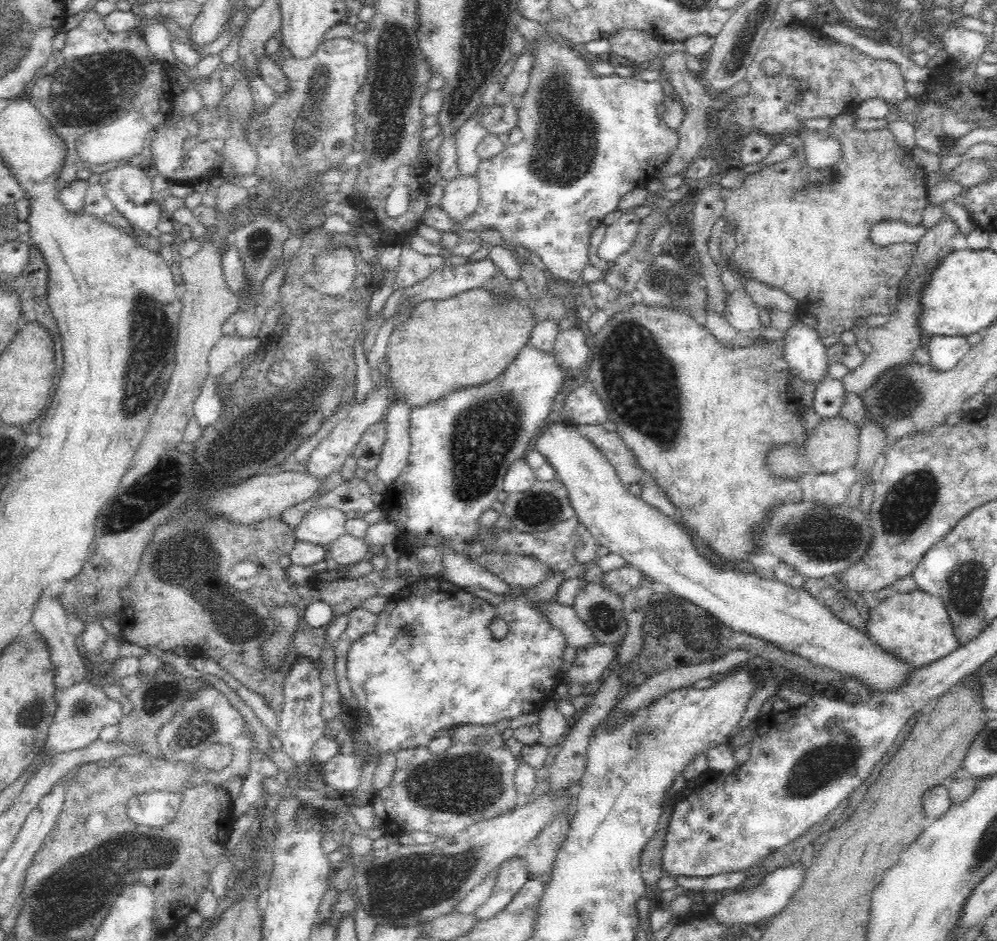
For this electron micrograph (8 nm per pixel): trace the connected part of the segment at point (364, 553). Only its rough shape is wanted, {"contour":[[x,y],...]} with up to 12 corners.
{"contour":[[344,531],[328,544],[328,558],[340,566],[369,559],[376,550],[364,537]]}

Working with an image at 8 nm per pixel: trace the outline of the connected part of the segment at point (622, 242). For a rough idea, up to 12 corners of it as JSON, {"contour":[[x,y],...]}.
{"contour":[[633,210],[605,230],[598,255],[614,260],[638,238],[642,218]]}

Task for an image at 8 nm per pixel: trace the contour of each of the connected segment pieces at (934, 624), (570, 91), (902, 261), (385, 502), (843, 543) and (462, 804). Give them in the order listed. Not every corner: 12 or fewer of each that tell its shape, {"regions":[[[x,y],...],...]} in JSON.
{"regions":[[[919,589],[870,609],[866,634],[914,669],[961,645]],[[530,41],[522,137],[464,230],[554,280],[678,150],[660,81]],[[833,119],[842,156],[719,190],[741,282],[806,306],[826,349],[888,316],[925,171],[888,127]],[[527,345],[494,380],[412,409],[379,498],[469,555],[570,375]],[[860,507],[774,508],[758,538],[808,578],[838,576],[871,541]],[[494,724],[395,753],[386,835],[451,838],[519,803]]]}

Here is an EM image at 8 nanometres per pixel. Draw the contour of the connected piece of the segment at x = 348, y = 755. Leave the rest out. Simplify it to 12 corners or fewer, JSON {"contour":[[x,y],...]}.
{"contour":[[352,751],[321,764],[325,782],[340,793],[359,786],[360,768]]}

